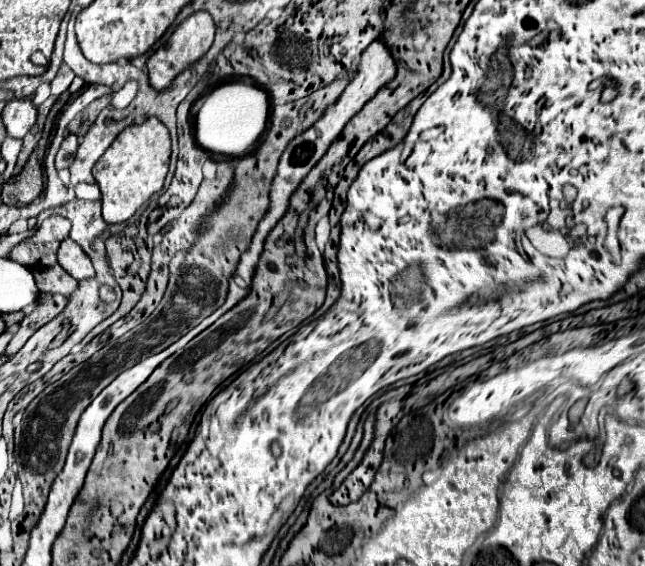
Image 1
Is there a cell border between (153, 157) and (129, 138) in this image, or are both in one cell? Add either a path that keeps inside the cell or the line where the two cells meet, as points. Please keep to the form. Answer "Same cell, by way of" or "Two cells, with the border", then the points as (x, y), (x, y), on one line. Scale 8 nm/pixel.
Same cell, by way of (142, 145)

